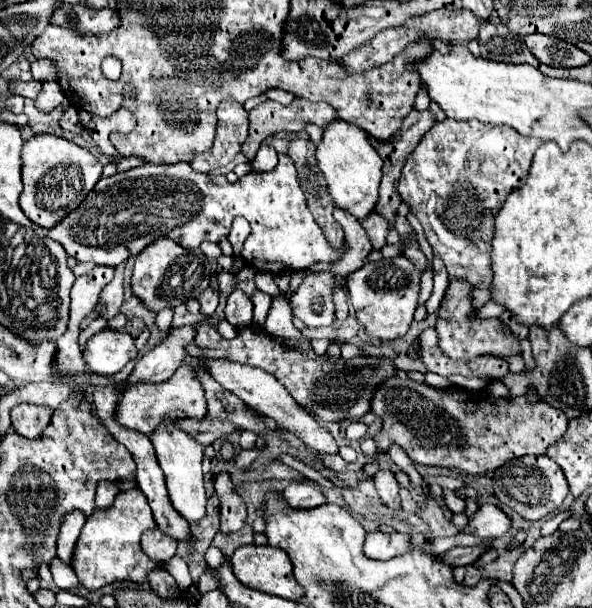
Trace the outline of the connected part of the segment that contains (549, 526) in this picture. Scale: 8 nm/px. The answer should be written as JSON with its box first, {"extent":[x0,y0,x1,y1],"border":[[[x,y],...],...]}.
{"extent":[541,511,569,537],"border":[[[563,511],[563,513],[557,513],[555,517],[547,519],[547,521],[543,523],[543,527],[541,527],[541,537],[547,537],[547,535],[553,535],[553,533],[557,531],[559,523],[561,523],[563,519],[567,519],[567,517],[569,517],[569,513],[567,513],[567,511]]]}

